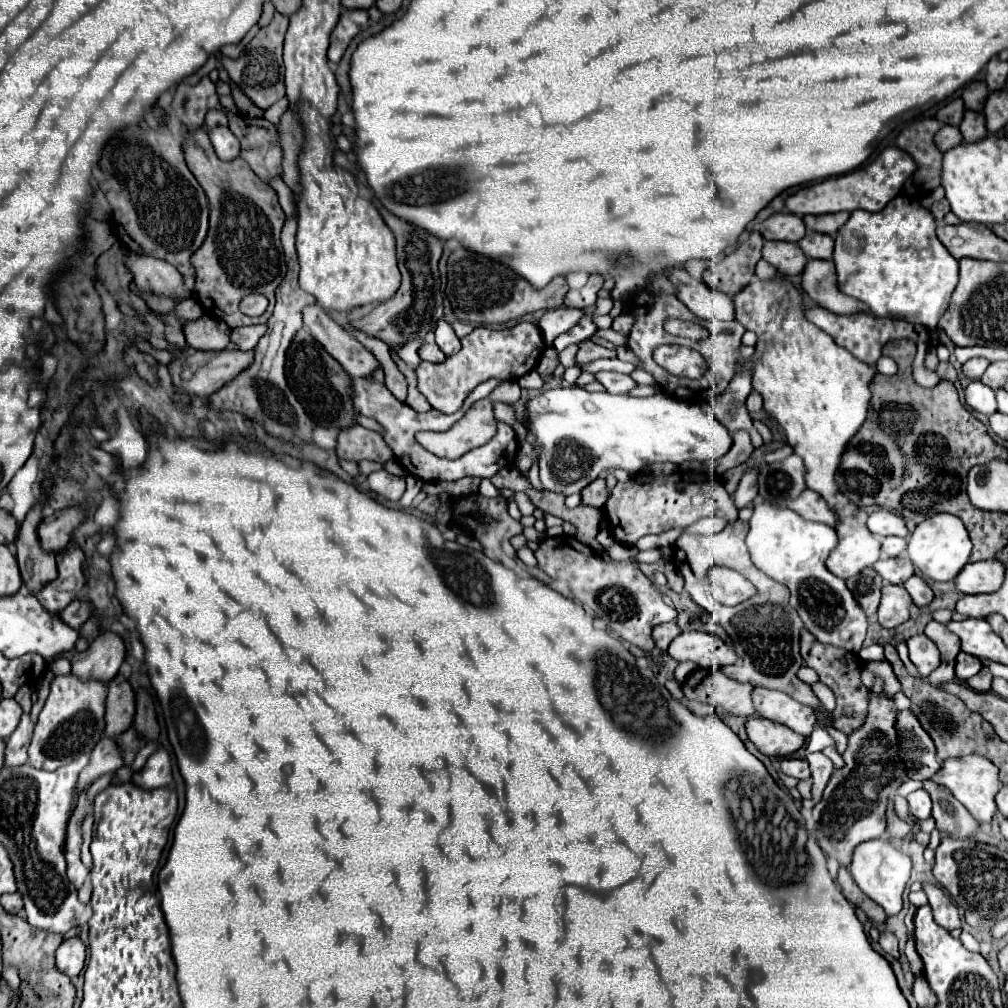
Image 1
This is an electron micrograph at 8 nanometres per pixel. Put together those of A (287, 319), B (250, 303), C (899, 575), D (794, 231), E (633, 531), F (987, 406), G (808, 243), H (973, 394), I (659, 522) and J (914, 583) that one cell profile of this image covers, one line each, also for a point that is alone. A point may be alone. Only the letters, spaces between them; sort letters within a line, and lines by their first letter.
A
B
C
D
E I
F H
G
J

